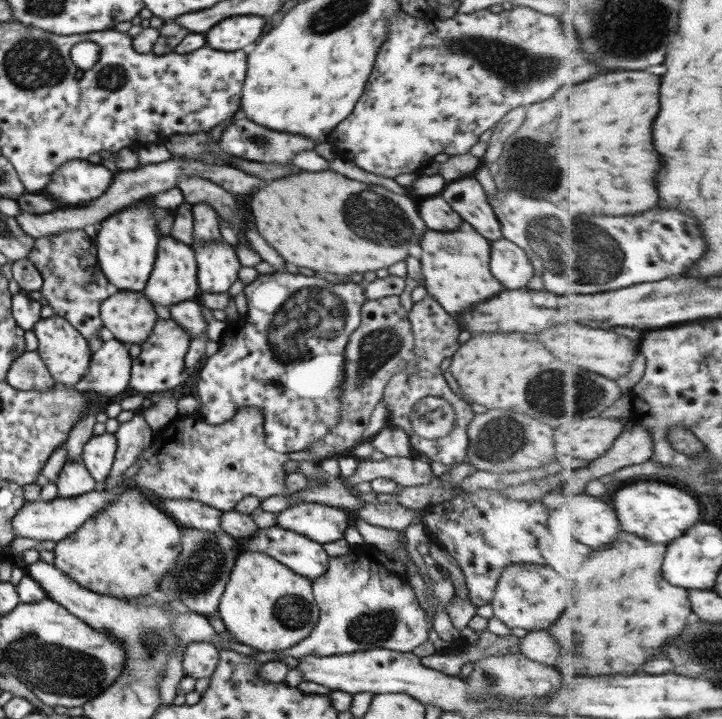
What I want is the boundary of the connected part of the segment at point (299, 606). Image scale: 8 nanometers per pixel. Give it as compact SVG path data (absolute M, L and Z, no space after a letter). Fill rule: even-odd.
M239 552L228 579L225 581L218 608L219 618L237 642L255 648L257 651L284 651L304 639L318 619L318 606L315 604L311 581L295 574L284 564L259 552Z

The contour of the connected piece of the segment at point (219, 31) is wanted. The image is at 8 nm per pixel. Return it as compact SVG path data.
M231 16L219 20L205 34L207 46L213 50L231 52L237 49L248 49L247 44L255 42L261 36L265 26L265 17Z

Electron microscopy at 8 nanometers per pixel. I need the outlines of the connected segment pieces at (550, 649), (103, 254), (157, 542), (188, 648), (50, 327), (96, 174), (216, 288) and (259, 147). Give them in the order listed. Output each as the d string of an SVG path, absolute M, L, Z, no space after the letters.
M546 629L526 632L519 640L518 647L525 658L547 666L553 667L559 659L559 646Z
M149 200L133 202L129 207L115 212L96 225L93 239L96 246L97 266L104 277L119 291L143 291L146 280L152 271L158 247L158 232Z
M139 490L117 492L105 508L55 544L52 565L95 594L116 599L147 595L176 565L181 552L180 529Z
M191 642L184 646L180 664L184 676L207 678L214 671L218 661L217 645L209 642Z
M51 316L40 318L32 328L38 345L35 352L44 362L45 368L50 372L56 386L69 387L82 380L82 376L89 368L89 347L87 341L64 318Z
M86 159L68 160L62 164L52 178L40 191L54 198L59 208L75 208L80 207L87 201L93 200L95 197L101 196L105 189L112 181L112 173L101 164L91 164Z
M201 241L193 243L192 249L196 260L196 279L201 293L227 293L227 288L238 279L240 269L234 247L224 241Z
M240 116L233 123L229 124L220 134L218 145L222 151L228 152L233 156L251 160L253 162L275 162L275 164L289 164L295 152L311 150L315 144L303 136L295 134L285 134L285 132L273 132L269 128L263 128L259 124L253 124L251 120Z

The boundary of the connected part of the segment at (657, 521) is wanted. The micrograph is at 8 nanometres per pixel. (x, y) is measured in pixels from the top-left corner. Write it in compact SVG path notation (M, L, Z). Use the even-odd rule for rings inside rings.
M637 482L629 484L613 494L613 508L617 508L616 513L621 526L625 532L633 532L641 538L653 540L653 542L671 542L673 538L679 538L687 528L691 528L699 516L701 508L699 502L675 486L669 484L659 484L659 482Z

